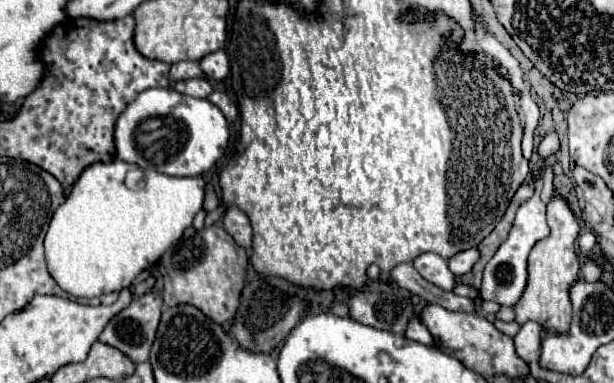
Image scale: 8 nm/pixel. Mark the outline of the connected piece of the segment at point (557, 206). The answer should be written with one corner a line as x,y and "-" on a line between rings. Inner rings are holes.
552,198
548,204
548,226
550,236
540,240
528,258
528,284
522,292
522,298
514,304
516,322
524,324
528,320
538,322
544,330
554,334
568,334
570,330
570,298
568,290
572,282
578,278
580,264
576,256
576,238
578,238
578,222
562,198

